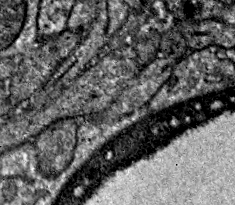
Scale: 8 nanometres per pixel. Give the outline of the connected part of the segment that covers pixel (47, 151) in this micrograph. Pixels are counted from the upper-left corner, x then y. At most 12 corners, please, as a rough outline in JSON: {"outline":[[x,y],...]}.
{"outline":[[63,118],[33,140],[40,172],[70,164],[78,119]]}

